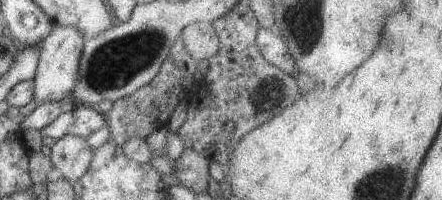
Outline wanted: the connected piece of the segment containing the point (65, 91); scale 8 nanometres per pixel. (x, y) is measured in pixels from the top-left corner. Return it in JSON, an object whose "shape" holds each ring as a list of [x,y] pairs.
{"shape":[[[55,24],[52,31],[40,42],[40,57],[33,77],[33,99],[36,105],[59,102],[71,96],[78,81],[78,61],[83,50],[84,37],[79,29]]]}

